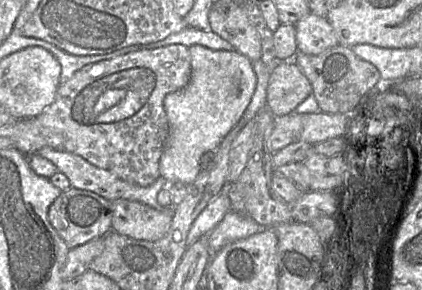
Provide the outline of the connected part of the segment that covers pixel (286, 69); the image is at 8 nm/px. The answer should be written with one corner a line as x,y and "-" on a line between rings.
280,61
270,71
266,108
276,117
294,112
312,93
310,81
293,61

